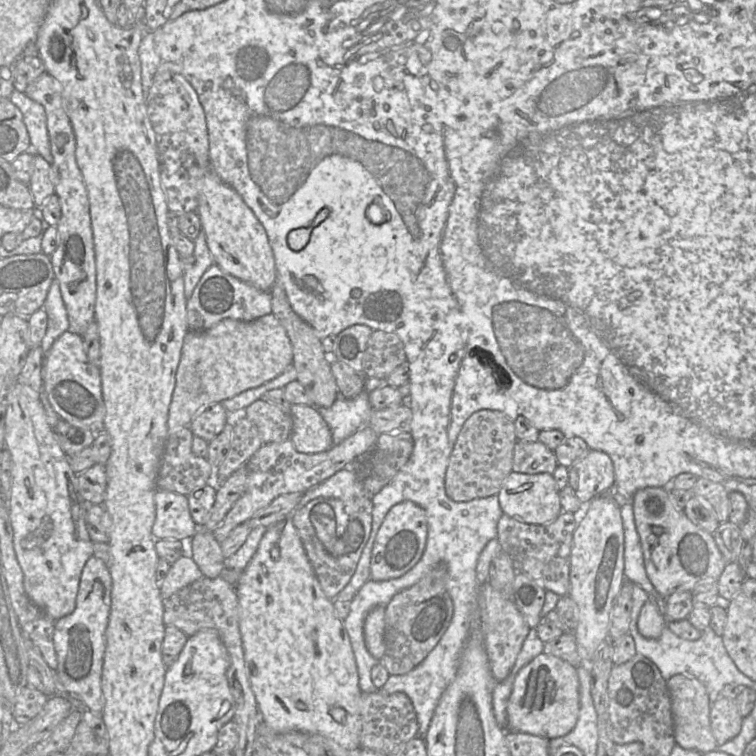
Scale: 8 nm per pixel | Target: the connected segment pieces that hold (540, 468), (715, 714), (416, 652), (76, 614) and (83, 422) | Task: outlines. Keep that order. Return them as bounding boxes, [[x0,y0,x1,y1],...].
[[513,440,558,474],[709,695,743,745],[379,564,453,675],[53,556,112,713],[42,329,104,434]]

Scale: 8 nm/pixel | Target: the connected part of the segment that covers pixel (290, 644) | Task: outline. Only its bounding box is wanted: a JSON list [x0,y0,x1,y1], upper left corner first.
[237,515,361,748]

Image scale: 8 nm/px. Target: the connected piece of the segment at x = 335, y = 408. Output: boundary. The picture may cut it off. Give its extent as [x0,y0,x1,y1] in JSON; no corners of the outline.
[318,378,387,445]

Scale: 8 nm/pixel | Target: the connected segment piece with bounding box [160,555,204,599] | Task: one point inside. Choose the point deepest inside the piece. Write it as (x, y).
(184, 571)

